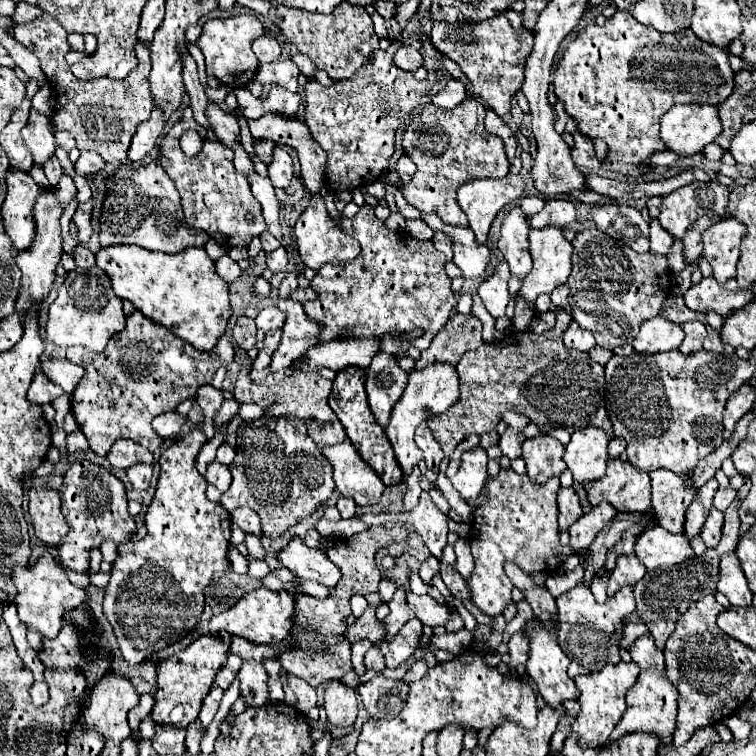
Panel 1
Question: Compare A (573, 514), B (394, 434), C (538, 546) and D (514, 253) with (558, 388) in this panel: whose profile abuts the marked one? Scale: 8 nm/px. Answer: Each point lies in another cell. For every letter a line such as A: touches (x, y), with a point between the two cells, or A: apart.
A: apart
B: touches (456, 401)
C: apart
D: apart

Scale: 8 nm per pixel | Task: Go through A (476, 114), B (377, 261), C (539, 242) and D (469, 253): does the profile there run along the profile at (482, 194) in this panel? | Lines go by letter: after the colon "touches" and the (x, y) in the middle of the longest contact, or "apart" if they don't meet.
A: touches (467, 182)
B: apart
C: apart
D: touches (474, 235)

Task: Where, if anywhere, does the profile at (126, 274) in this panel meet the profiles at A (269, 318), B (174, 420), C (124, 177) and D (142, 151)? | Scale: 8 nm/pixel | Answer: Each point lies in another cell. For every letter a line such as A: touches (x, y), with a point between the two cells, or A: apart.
A: apart
B: apart
C: touches (152, 249)
D: apart

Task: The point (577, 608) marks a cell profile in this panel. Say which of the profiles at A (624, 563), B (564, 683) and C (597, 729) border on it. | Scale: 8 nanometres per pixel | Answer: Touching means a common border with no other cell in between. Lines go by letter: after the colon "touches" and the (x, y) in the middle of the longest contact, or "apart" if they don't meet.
A: touches (620, 589)
B: touches (564, 654)
C: touches (599, 670)

